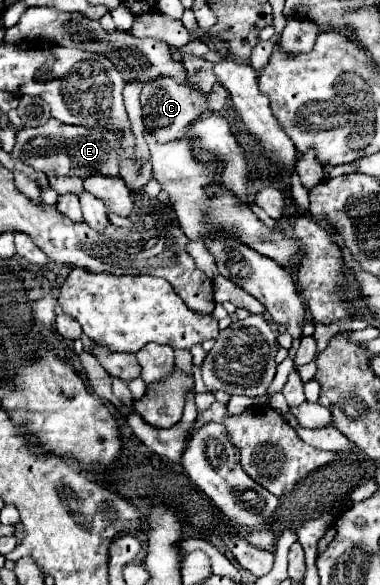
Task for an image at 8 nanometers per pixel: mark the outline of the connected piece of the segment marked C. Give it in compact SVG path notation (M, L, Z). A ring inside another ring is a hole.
M160 76L158 80L152 80L148 84L144 84L142 88L142 116L144 122L148 126L148 130L154 134L154 138L158 138L160 142L170 142L178 136L184 136L188 126L198 120L198 116L202 112L218 112L222 110L222 106L226 104L226 96L228 92L220 86L214 84L214 88L210 92L202 92L200 88L192 86L192 84L178 84L174 78L168 76Z

